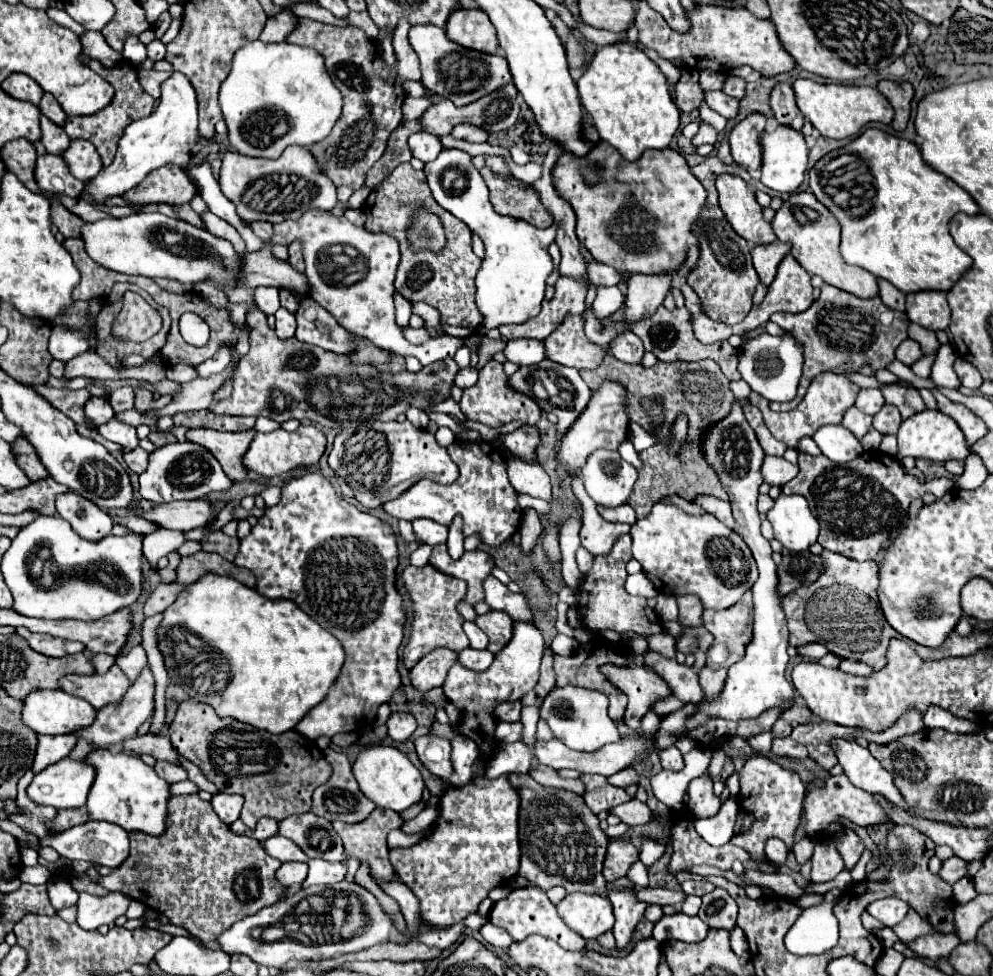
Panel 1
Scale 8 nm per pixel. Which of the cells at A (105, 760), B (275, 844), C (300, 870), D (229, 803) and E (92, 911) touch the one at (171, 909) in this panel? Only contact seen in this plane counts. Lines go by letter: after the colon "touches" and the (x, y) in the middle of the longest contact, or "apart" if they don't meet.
A: touches (167, 824)
B: touches (270, 855)
C: touches (278, 878)
D: touches (217, 815)
E: touches (122, 893)

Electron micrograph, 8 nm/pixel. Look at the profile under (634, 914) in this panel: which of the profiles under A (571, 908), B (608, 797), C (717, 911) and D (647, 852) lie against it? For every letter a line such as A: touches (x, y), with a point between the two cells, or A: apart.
A: touches (613, 912)
B: apart
C: apart
D: apart

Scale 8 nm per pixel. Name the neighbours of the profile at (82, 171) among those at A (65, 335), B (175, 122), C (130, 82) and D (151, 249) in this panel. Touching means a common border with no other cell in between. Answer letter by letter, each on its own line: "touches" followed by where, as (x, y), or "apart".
A: apart
B: touches (96, 175)
C: touches (94, 147)
D: apart

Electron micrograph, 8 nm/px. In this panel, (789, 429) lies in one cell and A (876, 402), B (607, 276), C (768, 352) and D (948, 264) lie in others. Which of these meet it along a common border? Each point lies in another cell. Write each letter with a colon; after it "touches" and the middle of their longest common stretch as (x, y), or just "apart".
A: touches (856, 397)
B: apart
C: touches (761, 395)
D: apart

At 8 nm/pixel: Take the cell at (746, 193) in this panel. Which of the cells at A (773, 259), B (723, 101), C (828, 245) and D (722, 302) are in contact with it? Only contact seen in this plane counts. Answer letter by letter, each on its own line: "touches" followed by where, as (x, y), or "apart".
A: touches (764, 243)
B: apart
C: touches (773, 231)
D: touches (732, 226)

